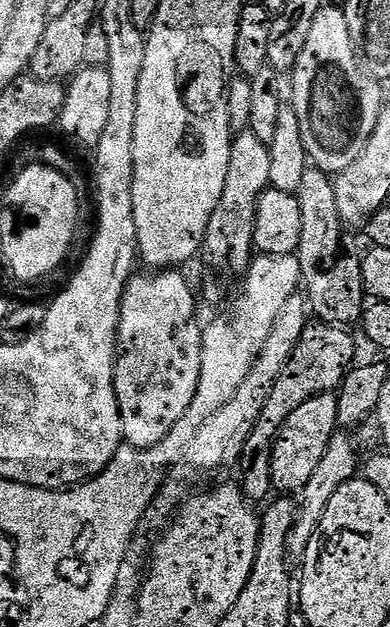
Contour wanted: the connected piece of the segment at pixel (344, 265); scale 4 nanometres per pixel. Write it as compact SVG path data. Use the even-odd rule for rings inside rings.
M307 167L297 195L303 227L297 255L310 311L314 319L316 316L327 324L358 325L365 307L363 256L355 249L355 240L347 233L350 231L345 227L341 214L337 214L332 177L317 167Z

